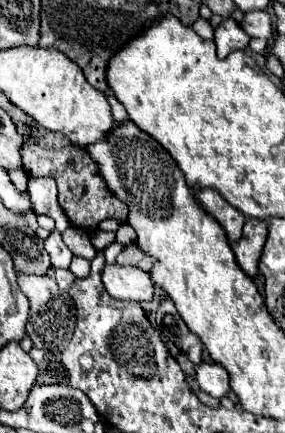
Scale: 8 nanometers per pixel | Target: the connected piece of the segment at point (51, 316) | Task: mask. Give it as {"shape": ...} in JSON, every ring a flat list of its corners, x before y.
{"shape":[[22,274,22,276,18,276,18,284,20,284,20,290,26,294,26,298,30,300,30,318,28,318,26,332,32,338,34,346,48,354,62,352,68,346,68,342,72,340,72,334,76,330,76,312,74,312,72,300,68,298,68,294,64,294,58,288,54,278,50,278,50,276]]}

